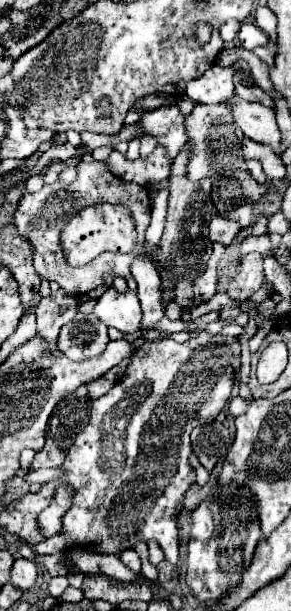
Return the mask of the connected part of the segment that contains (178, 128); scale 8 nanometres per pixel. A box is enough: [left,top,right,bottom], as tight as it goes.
[144,105,188,159]

